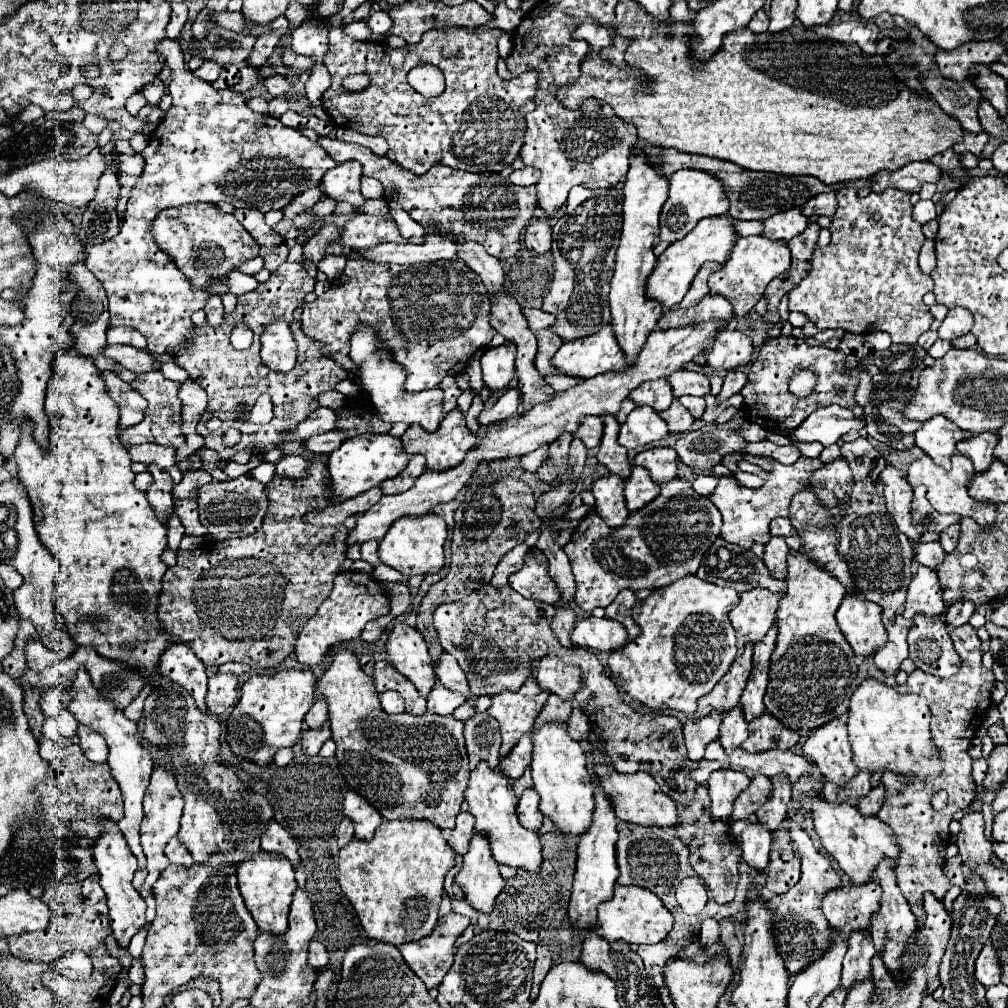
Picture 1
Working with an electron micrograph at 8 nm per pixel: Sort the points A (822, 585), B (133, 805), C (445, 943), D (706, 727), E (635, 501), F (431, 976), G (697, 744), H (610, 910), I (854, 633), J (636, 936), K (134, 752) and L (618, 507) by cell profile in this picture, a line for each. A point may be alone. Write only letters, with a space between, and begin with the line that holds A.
A
B K
C F
D G
E
H J
I
L

